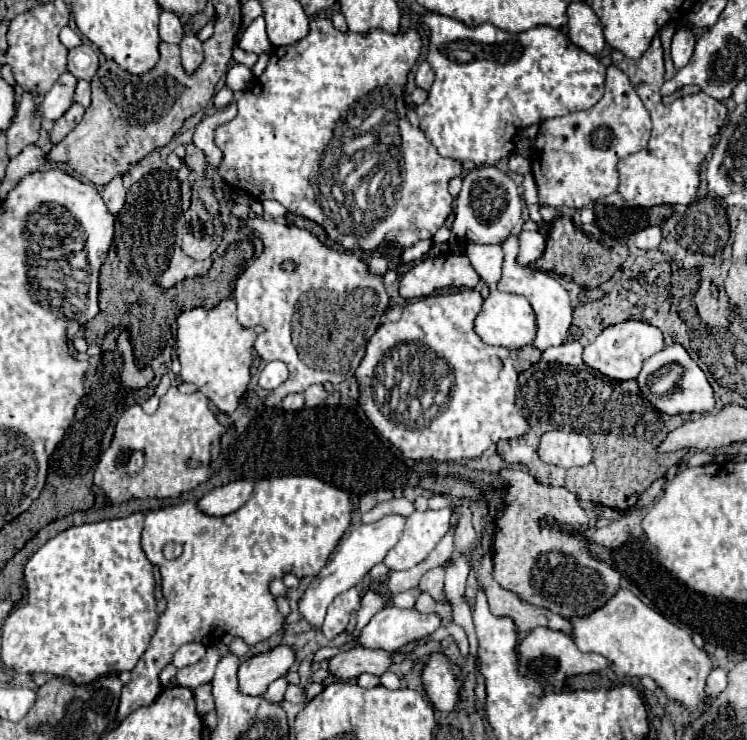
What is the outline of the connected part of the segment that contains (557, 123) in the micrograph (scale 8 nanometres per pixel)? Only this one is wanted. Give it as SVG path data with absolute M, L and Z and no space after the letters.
M610 65L602 99L584 111L546 119L532 149L532 175L540 191L540 205L582 209L610 195L618 187L616 163L620 157L640 151L650 139L650 115L632 89L628 77Z

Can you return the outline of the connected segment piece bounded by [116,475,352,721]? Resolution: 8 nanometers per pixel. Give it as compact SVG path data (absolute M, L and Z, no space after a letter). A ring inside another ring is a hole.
M300 475L260 479L246 505L222 517L202 513L194 501L148 511L142 547L148 559L160 567L168 607L158 619L150 647L132 669L130 683L122 687L116 719L122 721L134 709L154 703L162 693L160 671L182 645L190 641L216 645L226 633L256 645L274 635L284 625L284 617L270 593L270 579L284 573L294 573L298 579L316 575L348 529L350 511L344 491L316 477ZM168 541L182 545L184 551L178 559L164 559L162 547Z

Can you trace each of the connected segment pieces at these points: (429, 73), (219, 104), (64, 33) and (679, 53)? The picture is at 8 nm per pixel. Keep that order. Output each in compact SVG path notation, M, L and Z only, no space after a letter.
M422 61L418 65L416 75L414 75L414 83L416 83L416 87L420 87L424 91L428 91L432 87L432 83L434 83L434 71L432 71L432 67L426 61Z
M226 87L216 91L216 95L214 95L214 109L224 109L226 105L230 105L232 99L234 99L234 91L228 91Z
M62 29L60 31L60 41L68 47L68 49L74 49L82 43L82 39L78 39L78 33L74 33L72 29Z
M682 27L674 39L672 39L672 61L676 65L676 69L682 69L692 53L694 53L694 45L696 45L696 37L694 37L694 31L688 29L688 27Z

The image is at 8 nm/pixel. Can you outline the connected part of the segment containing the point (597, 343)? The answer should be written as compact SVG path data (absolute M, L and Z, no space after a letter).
M628 319L606 327L592 343L588 343L584 349L584 363L610 379L618 381L636 379L642 371L642 363L662 349L664 349L664 335L658 327L638 319Z

